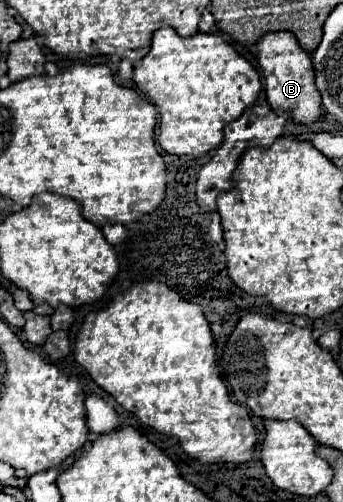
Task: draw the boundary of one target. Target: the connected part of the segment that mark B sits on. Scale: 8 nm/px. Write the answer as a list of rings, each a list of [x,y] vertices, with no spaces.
[[[271,32],[263,36],[263,40],[259,40],[257,48],[259,48],[259,64],[265,78],[265,92],[269,106],[277,114],[287,112],[297,124],[311,126],[313,122],[317,122],[323,116],[323,108],[321,108],[319,90],[315,86],[313,60],[299,46],[297,38],[291,32]]]

